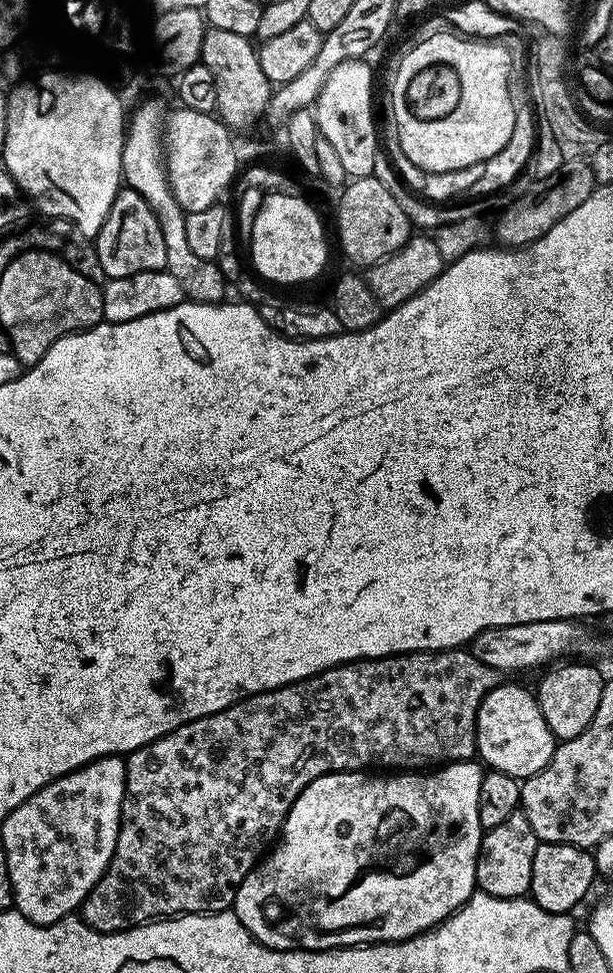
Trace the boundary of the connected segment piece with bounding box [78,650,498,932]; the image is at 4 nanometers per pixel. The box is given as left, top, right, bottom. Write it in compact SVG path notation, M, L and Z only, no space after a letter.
M449 650L446 652L410 652L402 656L384 656L380 660L356 660L353 664L339 664L336 668L327 668L325 672L320 672L317 676L311 676L305 680L300 680L296 684L287 684L281 688L272 688L268 692L253 692L245 695L243 698L231 704L226 710L215 712L213 716L203 716L189 724L178 726L170 734L166 734L162 738L158 738L154 742L150 742L146 746L142 746L138 750L127 753L126 756L126 786L124 787L124 801L120 807L120 833L118 834L118 842L114 854L108 863L108 869L102 874L102 878L94 886L94 890L90 890L90 894L85 898L83 904L78 909L79 919L88 924L94 930L99 932L123 932L125 928L137 928L140 924L146 924L153 920L161 918L171 918L173 916L182 916L185 914L207 914L210 912L226 912L235 905L236 895L238 894L238 886L242 886L242 882L246 878L246 874L250 874L252 869L260 863L262 857L273 847L274 841L279 837L280 828L284 824L286 814L290 810L290 806L298 798L298 794L302 794L302 790L306 790L306 786L310 782L314 782L318 778L322 778L331 772L363 772L365 770L424 770L429 766L440 766L445 762L455 762L457 760L470 760L477 755L476 750L476 715L478 714L478 706L482 702L482 698L492 688L495 688L498 683L498 674L493 668L487 668L477 656L473 656L468 650Z

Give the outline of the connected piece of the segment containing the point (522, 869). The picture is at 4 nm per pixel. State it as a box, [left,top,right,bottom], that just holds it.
[476,810,538,900]

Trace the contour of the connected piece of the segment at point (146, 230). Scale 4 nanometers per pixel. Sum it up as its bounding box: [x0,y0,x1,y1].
[94,187,166,280]

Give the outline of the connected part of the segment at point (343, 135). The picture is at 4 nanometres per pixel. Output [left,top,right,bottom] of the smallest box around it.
[314,59,377,178]

